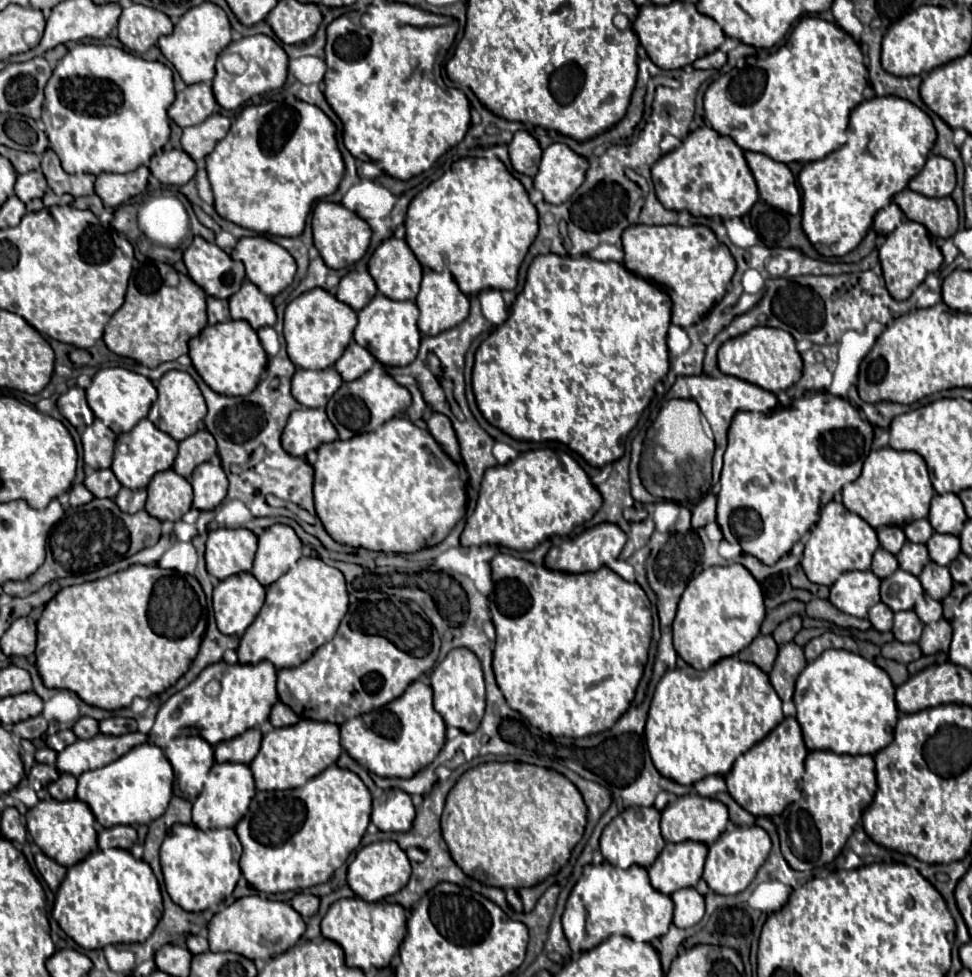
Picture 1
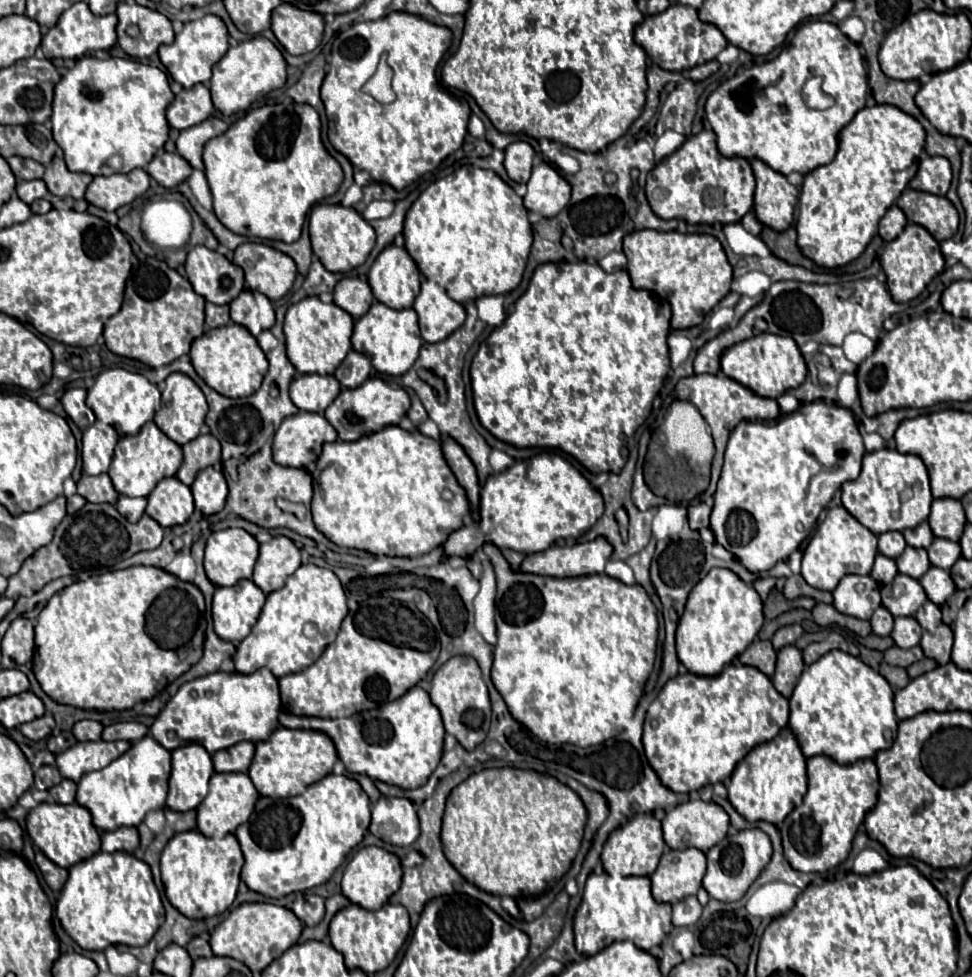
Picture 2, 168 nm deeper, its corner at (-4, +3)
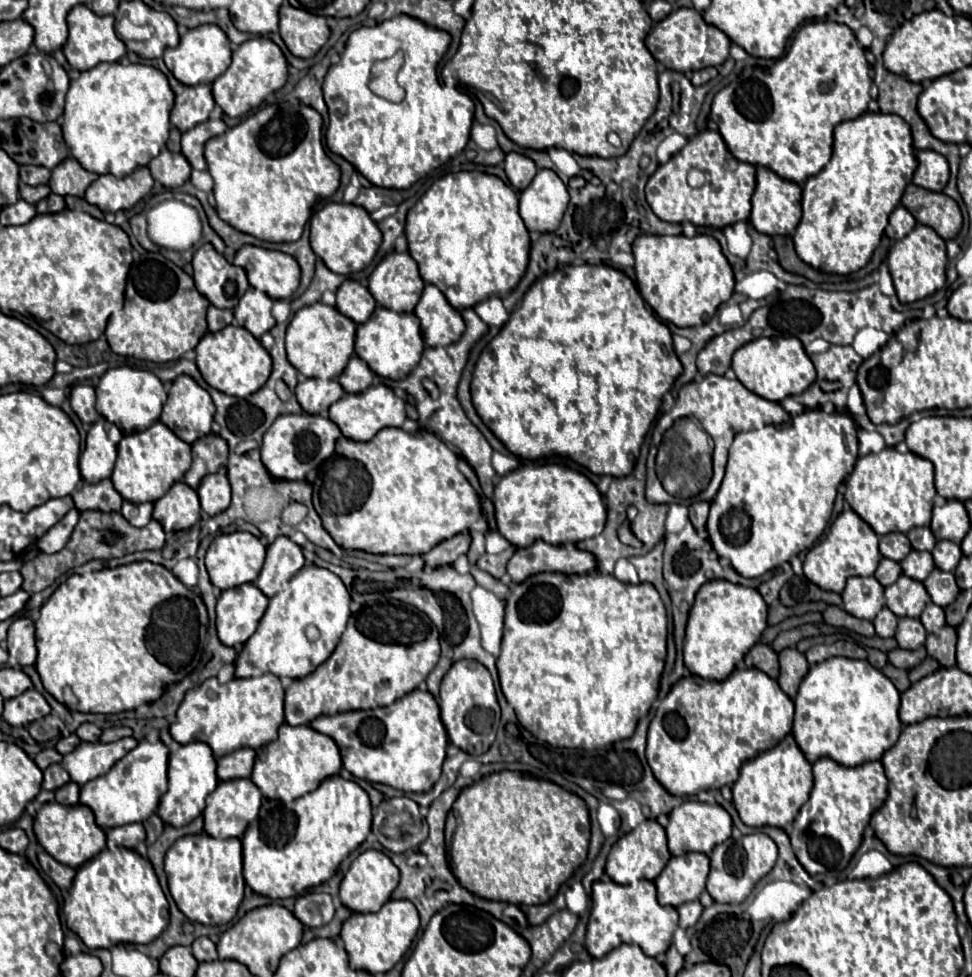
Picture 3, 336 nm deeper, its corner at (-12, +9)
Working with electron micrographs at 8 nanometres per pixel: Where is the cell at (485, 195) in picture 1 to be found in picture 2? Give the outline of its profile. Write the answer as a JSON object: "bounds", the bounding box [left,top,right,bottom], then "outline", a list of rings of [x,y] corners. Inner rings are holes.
{"bounds":[403,166,533,304],"outline":[[[463,166],[421,192],[407,210],[403,236],[405,250],[415,260],[419,272],[427,280],[435,280],[445,286],[447,294],[461,304],[489,294],[507,294],[517,288],[533,242],[531,224],[521,196],[517,196],[515,190],[509,188],[493,170],[481,170],[475,166]]]}

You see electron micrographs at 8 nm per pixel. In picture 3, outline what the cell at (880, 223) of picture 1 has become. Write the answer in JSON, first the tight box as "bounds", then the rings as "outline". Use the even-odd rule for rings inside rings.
{"bounds":[885,206,915,240],"outline":[[[897,206],[895,212],[889,216],[889,226],[885,228],[885,234],[889,238],[901,240],[903,236],[907,236],[907,232],[911,232],[915,228],[915,218],[911,216],[911,212],[907,212],[907,208]]]}

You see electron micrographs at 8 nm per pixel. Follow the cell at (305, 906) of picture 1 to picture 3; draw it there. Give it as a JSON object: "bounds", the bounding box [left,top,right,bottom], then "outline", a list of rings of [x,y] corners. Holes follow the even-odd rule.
{"bounds":[293,892,335,928],"outline":[[[309,892],[309,894],[297,896],[293,914],[307,928],[317,928],[317,926],[325,926],[327,922],[331,922],[331,918],[335,914],[335,908],[333,908],[333,902],[331,902],[329,894]]]}

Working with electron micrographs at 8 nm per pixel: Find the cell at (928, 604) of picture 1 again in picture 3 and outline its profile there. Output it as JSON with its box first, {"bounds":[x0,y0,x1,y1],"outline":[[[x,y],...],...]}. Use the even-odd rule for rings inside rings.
{"bounds":[921,602,945,632],"outline":[[[933,602],[927,604],[925,610],[923,610],[923,614],[921,614],[921,622],[923,622],[923,626],[925,626],[927,632],[939,630],[941,626],[945,626],[945,612],[943,612],[943,608],[939,608]]]}

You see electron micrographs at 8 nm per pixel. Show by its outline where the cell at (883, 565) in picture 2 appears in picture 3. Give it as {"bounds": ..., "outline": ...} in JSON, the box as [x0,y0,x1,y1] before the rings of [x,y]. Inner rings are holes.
{"bounds":[875,558,901,586],"outline":[[[883,558],[881,562],[879,562],[879,568],[875,570],[875,578],[883,584],[883,586],[889,586],[889,584],[893,584],[899,576],[901,576],[901,566],[899,564],[895,564],[895,560],[887,560],[887,558]]]}

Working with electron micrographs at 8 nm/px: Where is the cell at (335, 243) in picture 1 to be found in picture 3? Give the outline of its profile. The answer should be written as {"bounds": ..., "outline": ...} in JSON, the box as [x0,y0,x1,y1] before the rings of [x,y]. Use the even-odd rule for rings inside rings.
{"bounds":[311,202,381,274],"outline":[[[329,202],[311,218],[311,248],[325,262],[325,266],[337,274],[351,274],[369,266],[381,238],[379,226],[371,220],[367,210],[355,204]]]}

